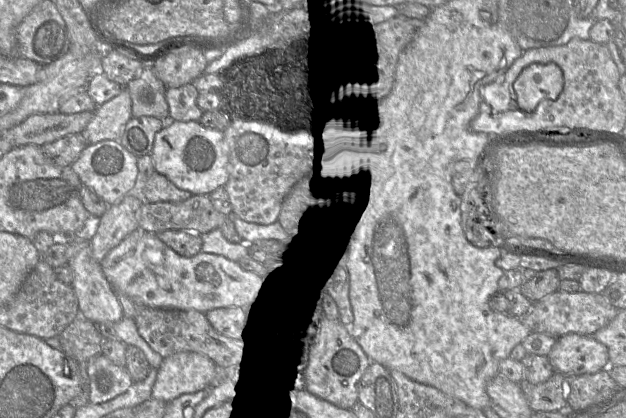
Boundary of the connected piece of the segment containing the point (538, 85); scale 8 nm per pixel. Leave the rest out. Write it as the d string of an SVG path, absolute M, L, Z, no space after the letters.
M531 64L512 85L516 106L525 112L533 112L542 102L556 100L563 85L563 73L556 64Z

